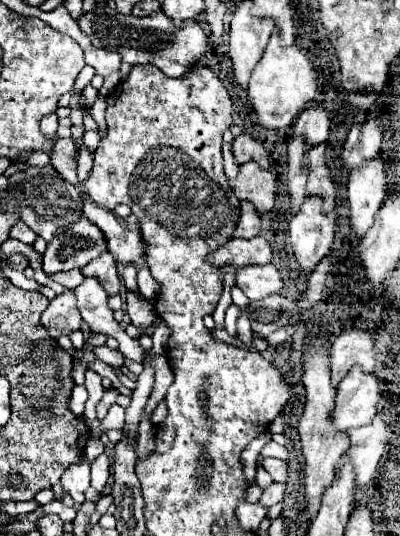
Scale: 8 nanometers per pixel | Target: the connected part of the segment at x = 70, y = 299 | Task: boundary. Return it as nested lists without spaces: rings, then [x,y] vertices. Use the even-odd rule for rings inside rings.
[[[63,291],[57,295],[47,311],[41,317],[43,327],[53,339],[59,339],[61,335],[71,335],[81,327],[81,315],[75,305],[75,293],[73,291]]]

